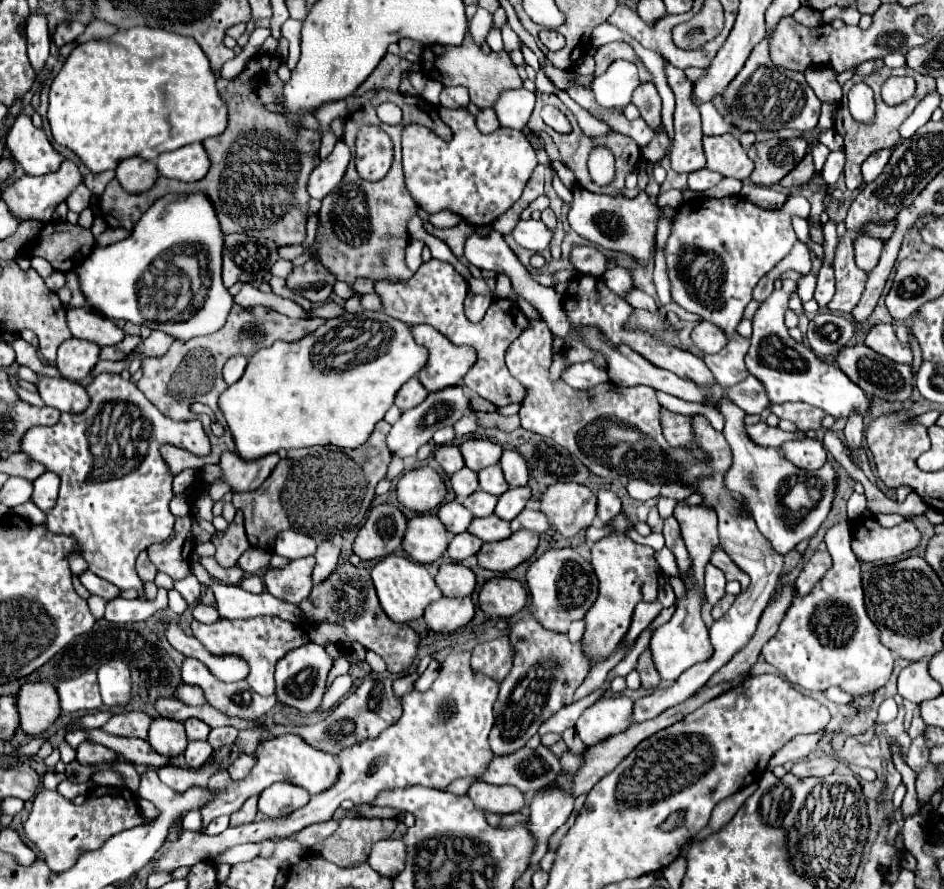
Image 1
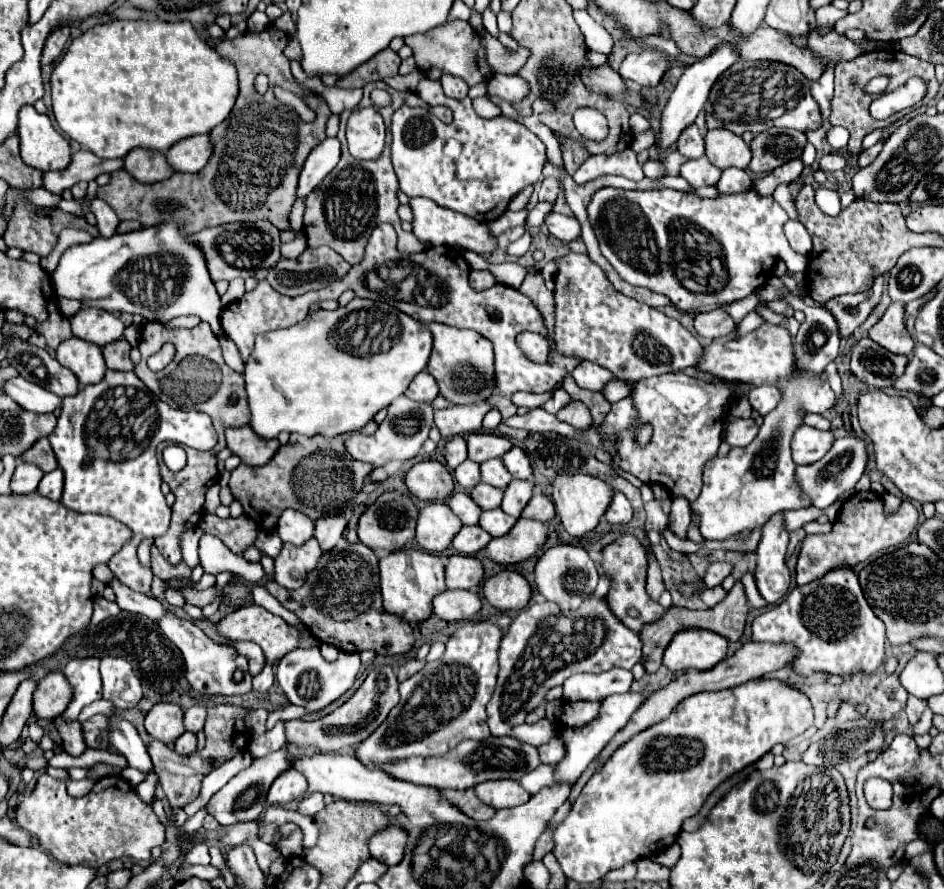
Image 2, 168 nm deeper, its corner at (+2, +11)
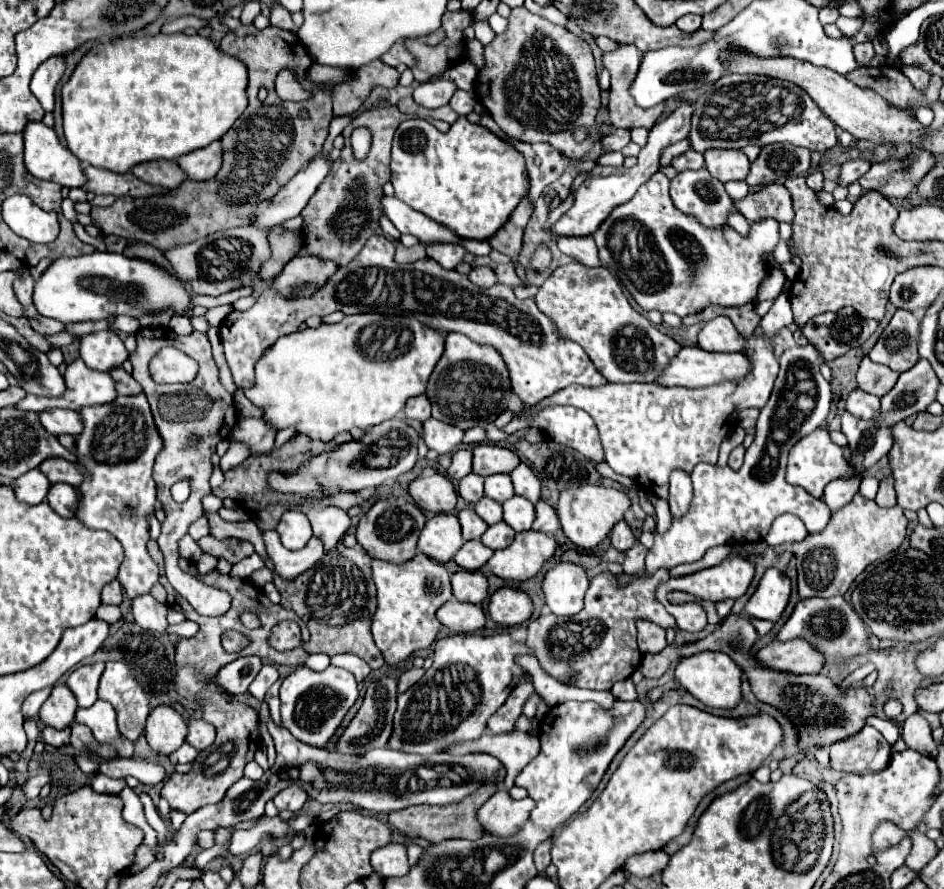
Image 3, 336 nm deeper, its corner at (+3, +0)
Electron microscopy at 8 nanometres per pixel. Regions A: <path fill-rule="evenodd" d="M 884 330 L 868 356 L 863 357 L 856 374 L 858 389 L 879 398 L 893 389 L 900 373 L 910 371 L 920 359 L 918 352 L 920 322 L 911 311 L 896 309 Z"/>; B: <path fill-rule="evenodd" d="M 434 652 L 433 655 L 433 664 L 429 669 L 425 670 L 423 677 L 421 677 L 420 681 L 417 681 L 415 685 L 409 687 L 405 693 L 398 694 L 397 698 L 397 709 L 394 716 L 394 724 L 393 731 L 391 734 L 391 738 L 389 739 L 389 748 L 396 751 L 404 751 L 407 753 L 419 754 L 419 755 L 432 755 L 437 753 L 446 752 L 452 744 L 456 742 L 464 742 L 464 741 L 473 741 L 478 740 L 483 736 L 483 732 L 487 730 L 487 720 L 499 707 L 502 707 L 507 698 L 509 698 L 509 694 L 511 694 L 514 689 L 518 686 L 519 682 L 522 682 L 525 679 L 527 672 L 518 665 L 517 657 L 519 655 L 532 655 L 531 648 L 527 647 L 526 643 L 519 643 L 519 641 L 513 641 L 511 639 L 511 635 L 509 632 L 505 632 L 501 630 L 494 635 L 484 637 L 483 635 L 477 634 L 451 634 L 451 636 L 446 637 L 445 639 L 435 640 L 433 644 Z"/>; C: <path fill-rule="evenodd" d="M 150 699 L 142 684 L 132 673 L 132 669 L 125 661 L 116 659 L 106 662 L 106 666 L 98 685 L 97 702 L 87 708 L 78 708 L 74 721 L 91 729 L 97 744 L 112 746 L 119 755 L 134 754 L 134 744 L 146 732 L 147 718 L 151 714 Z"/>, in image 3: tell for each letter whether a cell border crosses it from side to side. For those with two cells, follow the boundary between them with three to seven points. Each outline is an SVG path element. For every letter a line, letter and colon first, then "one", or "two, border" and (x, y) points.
A: two, border (867, 356), (875, 362), (885, 364), (899, 373)
B: one
C: two, border (98, 699), (106, 700), (112, 706), (119, 735), (133, 744)

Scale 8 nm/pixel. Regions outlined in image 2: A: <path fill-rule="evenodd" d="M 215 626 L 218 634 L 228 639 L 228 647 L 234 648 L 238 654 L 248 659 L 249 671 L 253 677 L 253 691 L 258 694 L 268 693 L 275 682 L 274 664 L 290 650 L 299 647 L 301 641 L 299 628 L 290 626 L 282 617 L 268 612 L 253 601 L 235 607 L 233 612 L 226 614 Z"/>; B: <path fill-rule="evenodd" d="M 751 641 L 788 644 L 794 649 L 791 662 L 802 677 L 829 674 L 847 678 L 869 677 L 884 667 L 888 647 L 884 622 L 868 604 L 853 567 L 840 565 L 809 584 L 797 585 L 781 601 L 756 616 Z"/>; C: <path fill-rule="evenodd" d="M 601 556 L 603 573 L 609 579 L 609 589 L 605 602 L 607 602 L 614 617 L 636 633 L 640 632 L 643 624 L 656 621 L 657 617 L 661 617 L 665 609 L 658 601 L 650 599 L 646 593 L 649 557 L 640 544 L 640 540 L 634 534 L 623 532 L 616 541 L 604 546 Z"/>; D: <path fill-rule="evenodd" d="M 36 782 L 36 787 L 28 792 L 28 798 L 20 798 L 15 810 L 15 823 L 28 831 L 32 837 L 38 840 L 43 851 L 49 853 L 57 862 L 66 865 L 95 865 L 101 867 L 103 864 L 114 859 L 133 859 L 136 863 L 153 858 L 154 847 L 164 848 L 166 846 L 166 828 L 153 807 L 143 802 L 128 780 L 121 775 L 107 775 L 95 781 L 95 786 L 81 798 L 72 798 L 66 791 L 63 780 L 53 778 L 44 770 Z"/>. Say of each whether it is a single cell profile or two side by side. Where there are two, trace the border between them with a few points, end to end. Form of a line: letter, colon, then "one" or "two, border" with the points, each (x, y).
A: two, border (228, 639), (251, 640), (261, 650), (264, 662), (260, 670), (253, 677)
B: one
C: one
D: one

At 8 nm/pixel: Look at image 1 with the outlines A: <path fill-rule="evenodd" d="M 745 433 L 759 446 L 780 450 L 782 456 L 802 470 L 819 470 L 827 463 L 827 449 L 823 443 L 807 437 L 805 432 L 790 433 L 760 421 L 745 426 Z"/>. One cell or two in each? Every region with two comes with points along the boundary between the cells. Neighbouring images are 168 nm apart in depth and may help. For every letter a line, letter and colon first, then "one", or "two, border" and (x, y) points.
A: two, border (806, 436), (786, 440), (779, 449)

